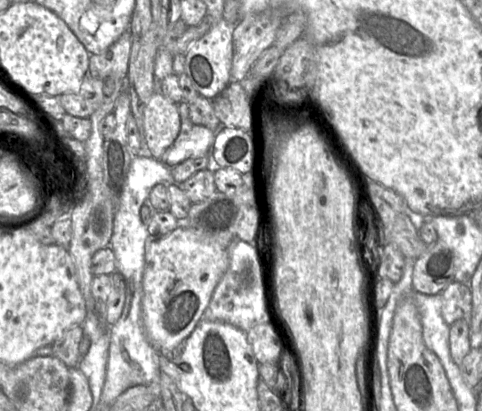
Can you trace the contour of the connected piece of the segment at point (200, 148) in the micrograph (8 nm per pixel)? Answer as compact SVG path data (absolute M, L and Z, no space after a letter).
M188 102L178 104L180 116L180 132L173 145L161 158L166 166L172 168L189 158L199 158L210 155L215 132L194 124L190 119Z

